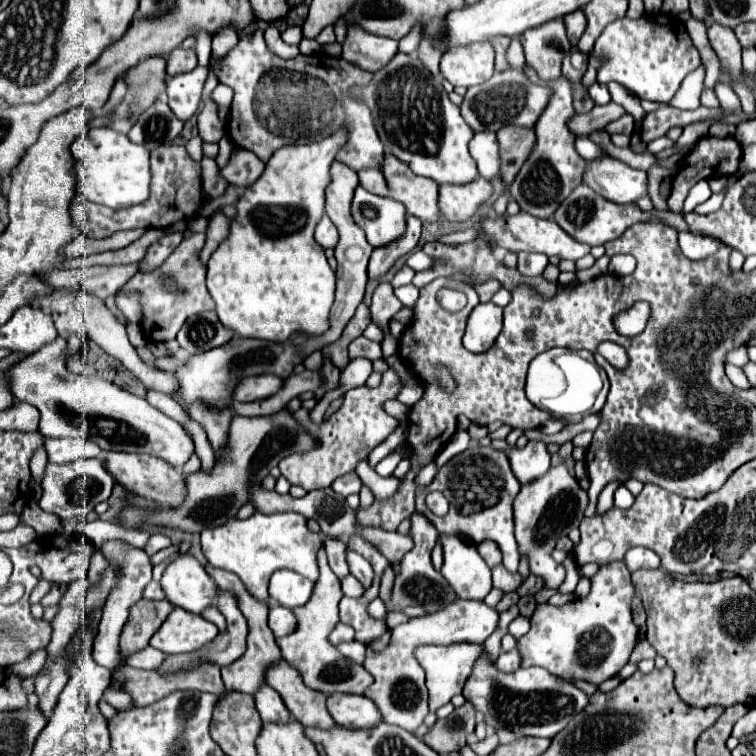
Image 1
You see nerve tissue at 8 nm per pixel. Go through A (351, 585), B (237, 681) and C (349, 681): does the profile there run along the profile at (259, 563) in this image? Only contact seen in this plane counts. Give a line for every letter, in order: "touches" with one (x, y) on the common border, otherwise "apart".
A: apart
B: touches (240, 580)
C: touches (317, 565)

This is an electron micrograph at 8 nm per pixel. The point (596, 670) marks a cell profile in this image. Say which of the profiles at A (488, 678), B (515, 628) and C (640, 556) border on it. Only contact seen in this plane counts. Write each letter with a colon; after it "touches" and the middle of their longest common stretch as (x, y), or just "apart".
A: touches (549, 672)
B: touches (528, 629)
C: touches (626, 566)

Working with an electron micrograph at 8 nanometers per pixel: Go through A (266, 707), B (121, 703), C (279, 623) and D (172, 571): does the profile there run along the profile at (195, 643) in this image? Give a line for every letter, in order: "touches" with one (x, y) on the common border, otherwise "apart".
A: apart
B: apart
C: apart
D: touches (187, 610)

